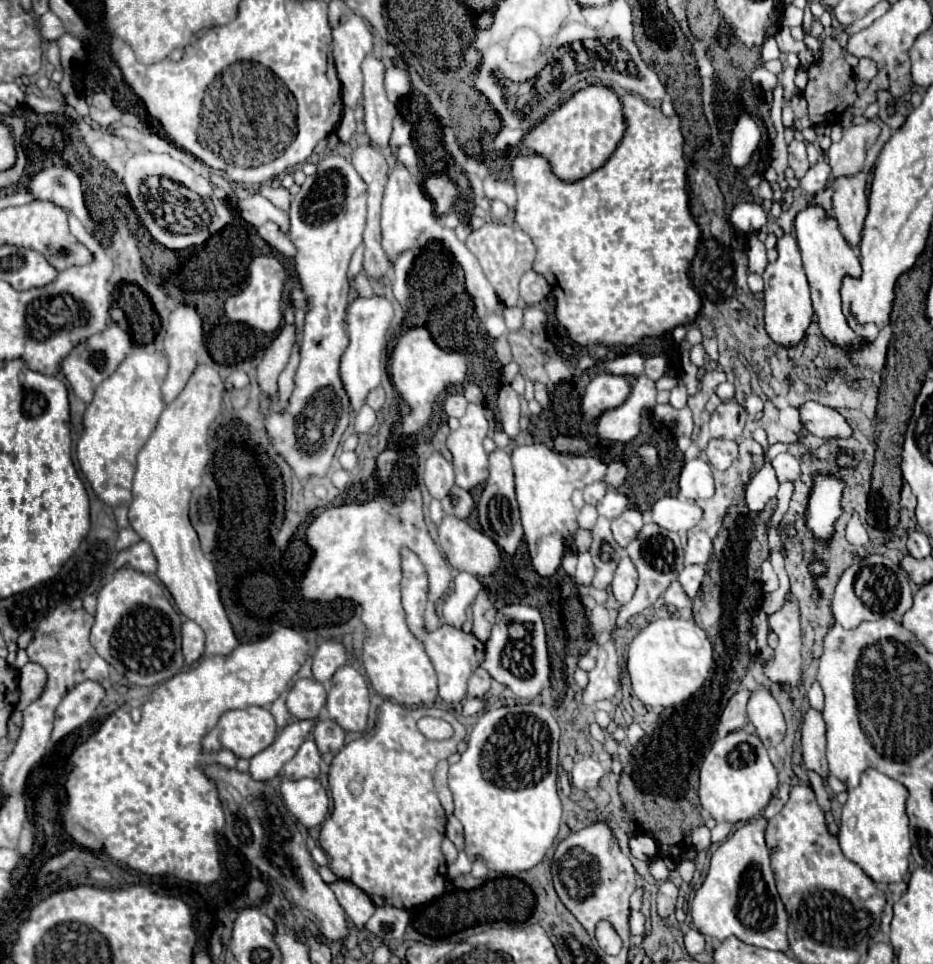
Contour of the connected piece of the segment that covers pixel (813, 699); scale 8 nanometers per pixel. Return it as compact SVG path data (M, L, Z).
M814 683L808 691L808 699L810 699L810 705L816 709L816 711L822 711L824 707L824 695L822 695L822 689L818 683Z

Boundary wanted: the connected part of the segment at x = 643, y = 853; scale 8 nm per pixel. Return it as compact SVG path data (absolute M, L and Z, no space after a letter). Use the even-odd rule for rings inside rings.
M636 835L630 839L630 849L632 849L632 855L642 859L642 861L652 861L658 853L658 845L656 841L650 837L650 835Z

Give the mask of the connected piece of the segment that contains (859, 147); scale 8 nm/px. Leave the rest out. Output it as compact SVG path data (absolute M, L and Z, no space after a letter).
M870 119L864 125L854 125L844 129L840 143L832 143L828 151L828 163L832 167L832 177L854 175L862 171L866 151L876 143L880 135L880 125Z

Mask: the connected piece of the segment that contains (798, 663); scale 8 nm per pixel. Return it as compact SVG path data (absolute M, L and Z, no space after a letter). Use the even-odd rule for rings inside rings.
M788 593L780 611L770 615L770 629L778 635L774 655L764 663L764 675L780 683L782 689L792 689L802 683L802 633L798 599Z

